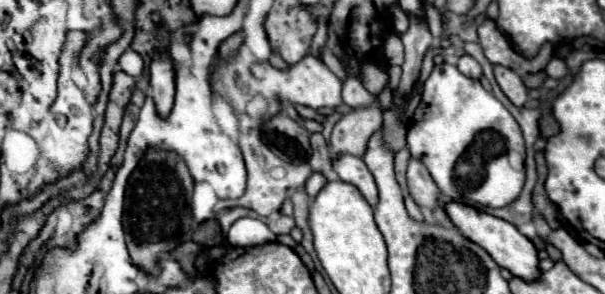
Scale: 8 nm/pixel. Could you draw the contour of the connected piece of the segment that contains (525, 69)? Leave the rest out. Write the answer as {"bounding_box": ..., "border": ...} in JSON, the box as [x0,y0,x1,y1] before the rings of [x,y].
{"bounding_box":[479,19,553,75],"border":[[[487,19],[479,29],[479,45],[483,47],[485,57],[493,63],[493,65],[503,65],[513,69],[519,75],[525,73],[537,73],[543,69],[543,65],[547,65],[547,61],[553,57],[553,45],[547,43],[541,47],[539,55],[533,59],[525,59],[523,55],[519,55],[513,45],[507,41],[507,37],[503,35],[503,31],[495,25],[495,21]]]}

